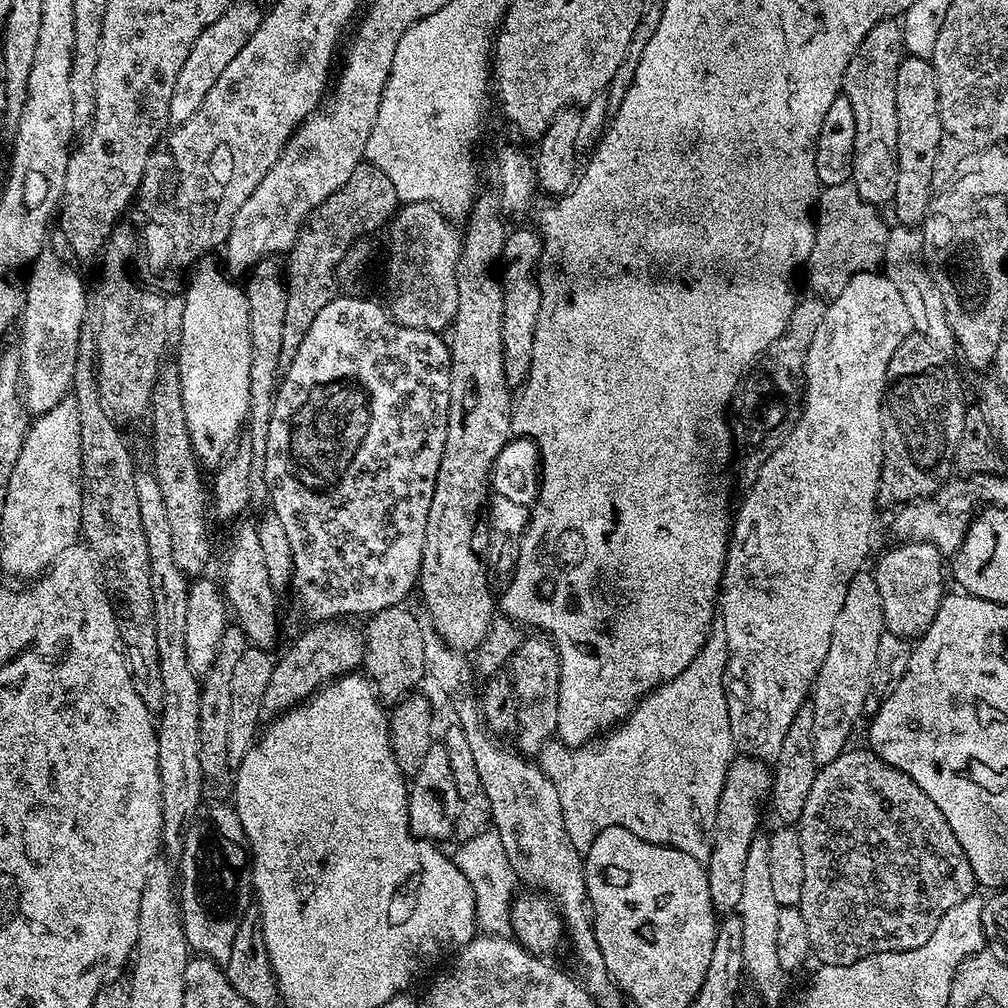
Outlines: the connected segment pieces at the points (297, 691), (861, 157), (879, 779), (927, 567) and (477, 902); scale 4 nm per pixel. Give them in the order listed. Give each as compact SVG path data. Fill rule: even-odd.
M336 624L312 627L314 628L289 646L284 657L276 660L276 669L271 675L270 686L264 699L264 712L272 718L279 717L289 708L304 703L333 680L351 673L361 665L364 652L364 639L361 633L358 634L346 626L336 627Z
M892 18L879 20L844 71L842 92L854 106L856 123L851 183L873 206L891 205L898 190L898 66L905 55L903 27Z
M846 750L838 758L834 758L834 762L823 765L817 771L810 786L810 794L806 794L798 825L802 846L802 898L798 907L802 914L802 922L806 922L806 934L810 934L811 955L815 959L817 956L821 965L850 966L867 956L877 956L880 952L905 952L918 946L926 946L926 942L930 942L930 934L934 934L938 922L942 922L942 917L952 907L958 906L958 902L966 902L966 898L973 896L978 888L976 875L965 858L964 851L958 846L958 840L954 838L950 826L942 818L934 802L926 798L926 794L907 774L885 764L877 753L871 750L852 751Z
M900 542L895 546L897 548L890 549L877 562L874 575L878 582L878 594L882 598L885 629L912 642L930 630L930 622L934 622L934 614L938 614L938 606L945 598L946 556L933 544Z
M489 830L463 841L459 847L454 852L454 859L458 870L472 887L477 929L488 934L507 933L512 923L512 902L518 892L518 881L514 866L510 866L510 858L506 858L502 838L495 830Z

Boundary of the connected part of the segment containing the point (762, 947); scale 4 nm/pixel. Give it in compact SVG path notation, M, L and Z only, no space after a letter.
M757 834L746 850L746 867L742 874L742 898L736 912L742 922L742 958L746 980L768 1004L776 1004L784 992L783 969L778 962L778 914L781 910L778 898L774 898L770 879L770 850L768 836Z

